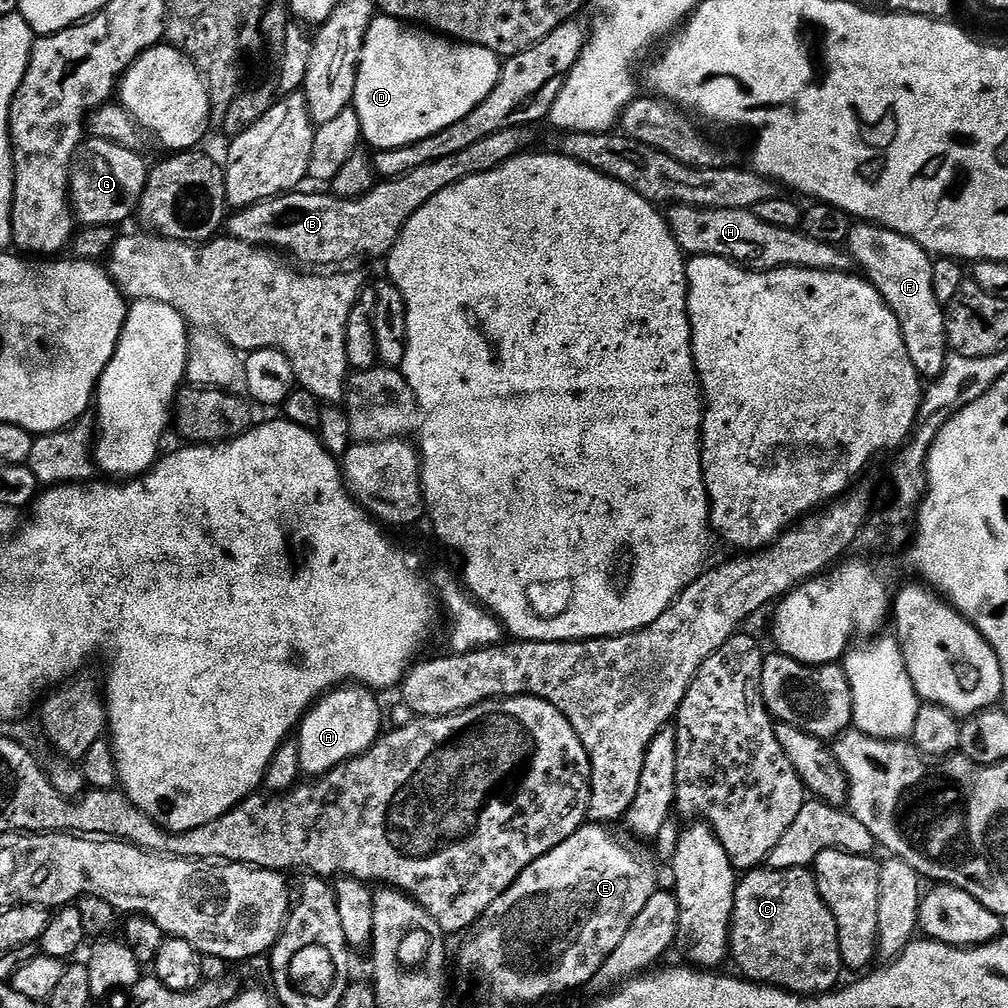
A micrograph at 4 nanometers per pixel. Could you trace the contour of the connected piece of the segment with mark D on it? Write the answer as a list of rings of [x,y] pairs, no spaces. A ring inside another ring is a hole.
[[[373,16],[360,51],[358,78],[351,102],[358,114],[363,143],[369,144],[367,147],[372,150],[401,148],[422,142],[422,138],[430,138],[446,130],[446,126],[454,126],[454,122],[462,122],[462,118],[494,90],[501,67],[501,57],[477,44],[461,44],[392,16]]]

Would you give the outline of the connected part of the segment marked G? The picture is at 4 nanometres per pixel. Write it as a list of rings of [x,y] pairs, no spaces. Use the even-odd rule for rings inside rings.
[[[95,138],[85,139],[76,153],[75,161],[70,169],[70,207],[75,219],[81,225],[113,225],[120,226],[123,220],[128,220],[137,215],[140,199],[146,190],[149,165],[144,165],[144,160],[139,156],[136,148],[123,148],[114,142],[106,142]]]

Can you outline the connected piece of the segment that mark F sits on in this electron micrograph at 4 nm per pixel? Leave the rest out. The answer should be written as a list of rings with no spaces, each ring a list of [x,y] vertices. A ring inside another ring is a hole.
[[[871,222],[853,223],[846,248],[853,261],[865,268],[863,271],[867,279],[872,281],[898,318],[902,338],[906,342],[906,354],[910,354],[914,370],[918,370],[925,381],[935,380],[942,374],[950,349],[944,317],[945,305],[934,298],[933,257],[922,246],[918,246],[918,242]]]

